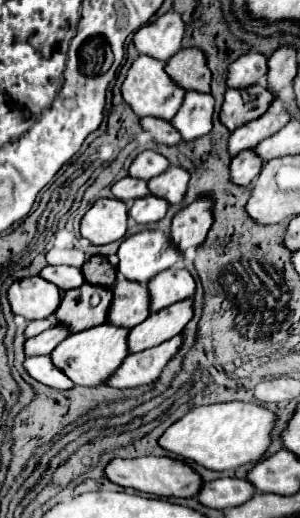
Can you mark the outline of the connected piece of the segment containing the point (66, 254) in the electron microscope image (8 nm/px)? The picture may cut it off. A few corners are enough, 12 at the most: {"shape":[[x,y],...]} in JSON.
{"shape":[[55,249],[47,253],[51,265],[81,269],[87,257],[79,249]]}

